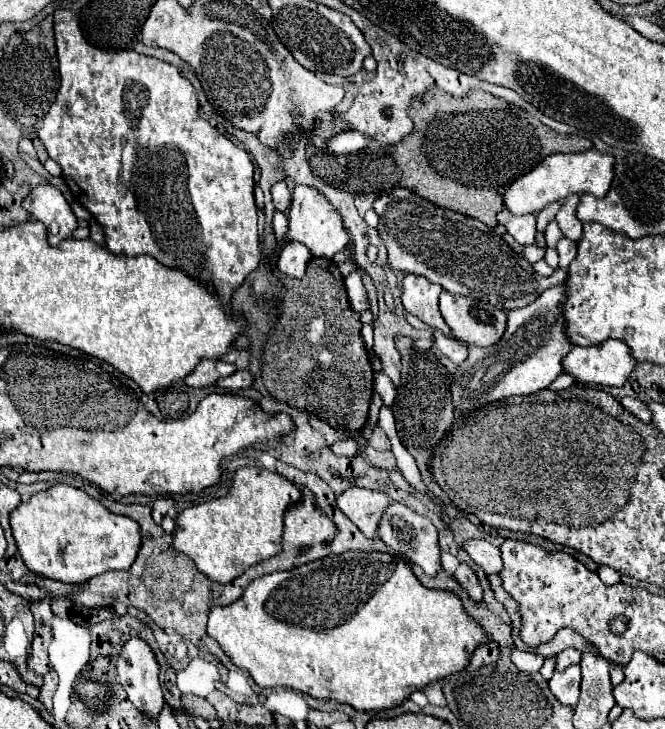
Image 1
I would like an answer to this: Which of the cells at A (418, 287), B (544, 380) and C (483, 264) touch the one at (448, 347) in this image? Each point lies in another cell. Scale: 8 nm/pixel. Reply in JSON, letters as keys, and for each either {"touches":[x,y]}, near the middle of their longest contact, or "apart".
{"A":{"touches":[445,334]},"B":{"touches":[466,358]},"C":"apart"}

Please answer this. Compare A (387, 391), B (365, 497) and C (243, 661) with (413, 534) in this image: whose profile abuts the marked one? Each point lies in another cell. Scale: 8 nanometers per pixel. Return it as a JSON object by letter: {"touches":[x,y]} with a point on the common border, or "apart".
{"A":"apart","B":{"touches":[382,518]},"C":{"touches":[397,555]}}

